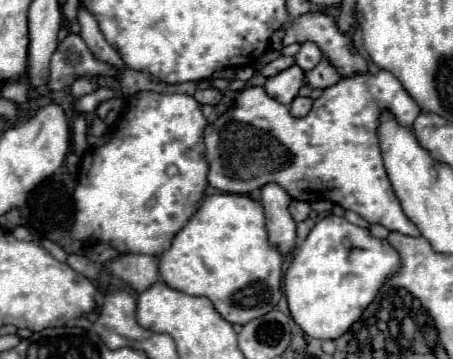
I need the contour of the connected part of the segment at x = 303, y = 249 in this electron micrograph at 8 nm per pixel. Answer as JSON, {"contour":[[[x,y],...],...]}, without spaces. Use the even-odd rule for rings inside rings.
{"contour":[[[329,215],[321,219],[311,229],[307,239],[297,247],[293,261],[285,273],[285,295],[291,317],[313,339],[339,339],[375,299],[379,287],[383,285],[383,279],[387,279],[387,275],[393,275],[397,269],[399,253],[385,239],[375,239],[367,233],[367,229],[351,225],[343,217]]]}

